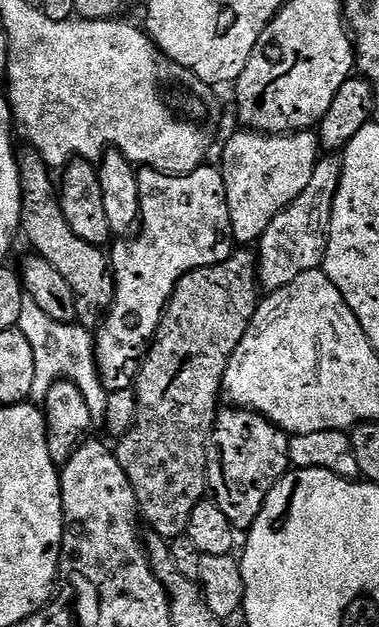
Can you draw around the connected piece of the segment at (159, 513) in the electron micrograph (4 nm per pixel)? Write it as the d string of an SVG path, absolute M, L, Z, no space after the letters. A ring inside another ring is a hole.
M235 250L230 253L230 256L224 262L213 264L207 268L197 268L188 274L184 274L184 278L178 280L178 284L174 288L169 302L166 303L166 312L162 315L162 321L158 327L158 334L154 337L150 347L146 349L146 355L143 356L142 363L138 369L138 378L136 381L138 413L136 414L136 422L132 426L132 430L128 430L128 434L121 436L116 444L116 455L120 466L124 466L124 474L128 474L128 482L132 482L132 490L138 499L141 519L145 521L145 523L147 520L153 532L169 542L177 539L178 536L185 536L188 530L188 518L192 514L192 510L196 510L196 506L207 495L206 452L210 449L210 435L214 429L214 420L220 411L218 396L220 400L220 397L223 395L222 379L226 373L226 362L232 358L236 346L240 346L240 342L244 338L244 334L248 330L248 326L252 322L252 318L256 314L260 303L258 261L251 253L249 256L246 252L249 251Z

